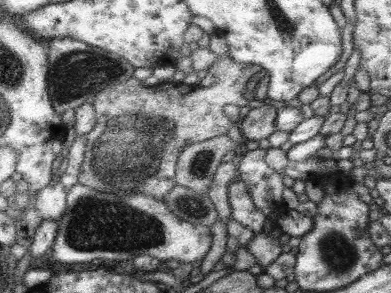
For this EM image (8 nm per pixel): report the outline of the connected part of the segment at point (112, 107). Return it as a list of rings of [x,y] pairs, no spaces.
[[[227,53],[223,57],[217,56],[216,61],[207,68],[207,72],[215,78],[211,87],[186,86],[173,80],[158,83],[156,86],[143,86],[140,80],[130,76],[129,81],[123,84],[101,90],[91,103],[96,122],[89,134],[86,134],[78,182],[101,192],[133,191],[162,199],[176,185],[176,160],[181,150],[197,142],[227,135],[229,128],[238,126],[238,122],[225,116],[223,107],[247,105],[248,101],[243,98],[246,83],[260,70],[259,65],[231,60]]]

